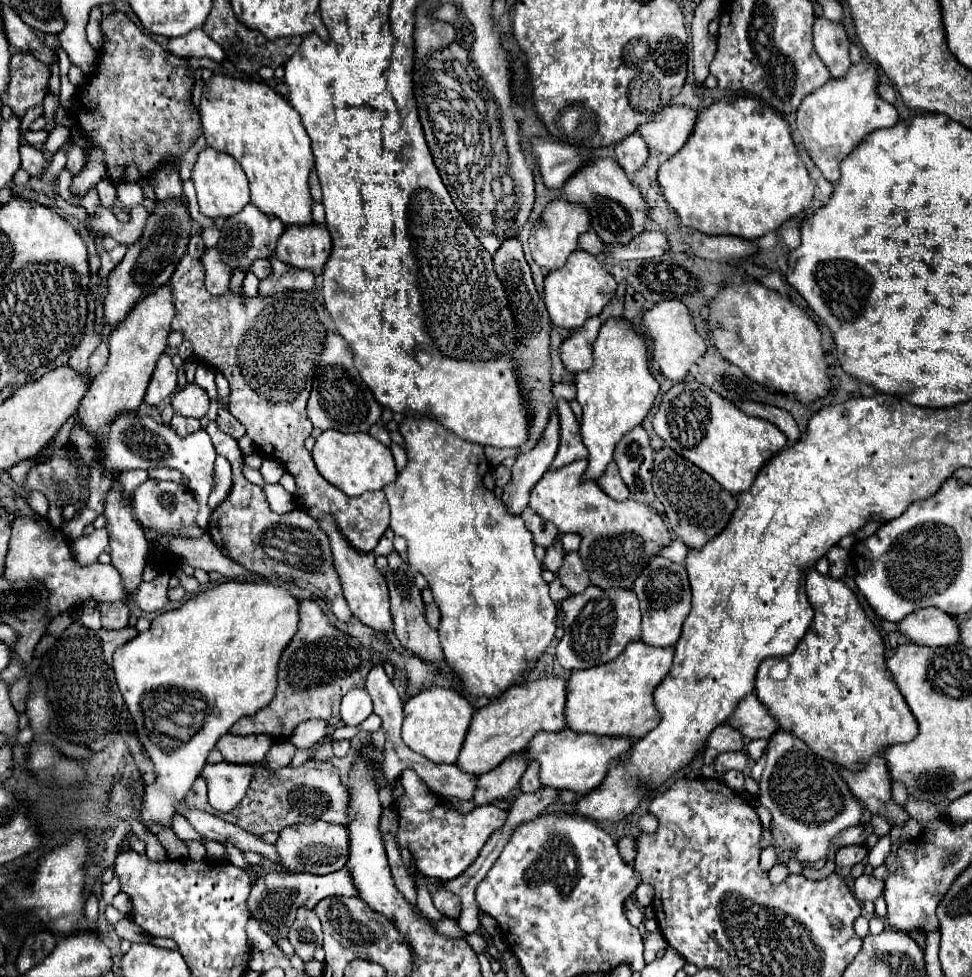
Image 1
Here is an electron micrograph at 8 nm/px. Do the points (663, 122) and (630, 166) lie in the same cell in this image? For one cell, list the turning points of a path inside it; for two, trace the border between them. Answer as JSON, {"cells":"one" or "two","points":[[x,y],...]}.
{"cells":"two","points":[[637,131],[640,135],[642,135],[643,140],[645,140],[645,142],[650,146],[650,149],[652,150],[653,154]]}

